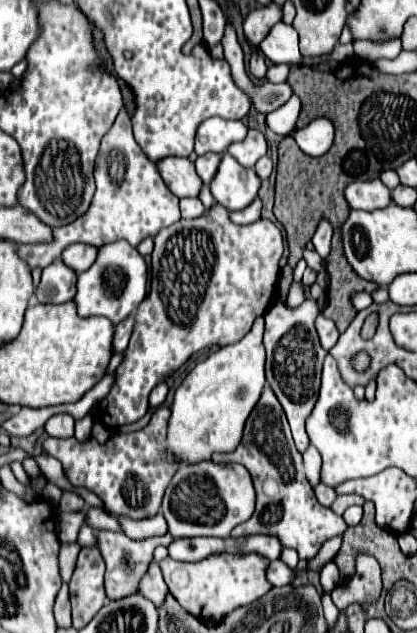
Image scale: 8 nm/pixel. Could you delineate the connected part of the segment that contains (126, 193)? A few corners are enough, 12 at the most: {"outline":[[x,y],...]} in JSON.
{"outline":[[124,109],[102,137],[88,211],[20,245],[32,269],[180,221]]}

